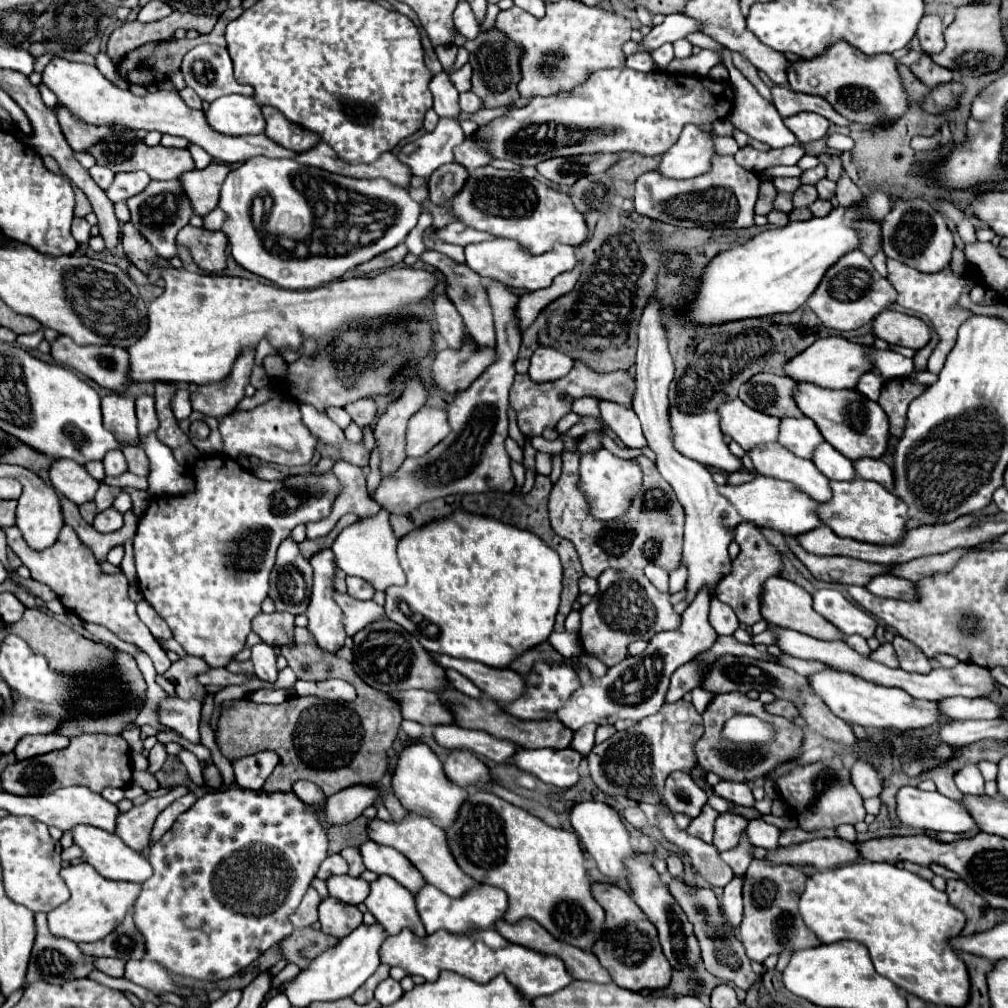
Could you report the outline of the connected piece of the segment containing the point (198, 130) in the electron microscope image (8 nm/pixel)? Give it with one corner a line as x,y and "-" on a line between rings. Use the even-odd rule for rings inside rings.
53,57
51,63
43,71
43,83
57,95
59,103
63,103
73,115
79,119
93,123
93,125
121,125
129,129
145,129
145,131
159,131
169,135
185,137
187,141
203,147
213,159
219,159
223,163
241,163
253,157
287,157
295,159
295,151
289,151
275,141
271,141
265,133
253,135
253,137
229,137
219,131
215,131
211,125
207,125
207,119
201,111
189,109
179,93
169,91
155,91
147,93
145,97
133,95
129,89
119,89
111,81
107,81
101,71
95,65
87,63
75,63
61,57

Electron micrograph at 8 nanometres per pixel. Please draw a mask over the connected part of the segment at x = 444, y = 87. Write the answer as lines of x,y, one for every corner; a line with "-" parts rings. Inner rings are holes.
435,75
429,83
429,89
433,93
435,99
435,113
439,117
457,117
461,113
459,105
457,105
457,89
455,85
449,81
449,75

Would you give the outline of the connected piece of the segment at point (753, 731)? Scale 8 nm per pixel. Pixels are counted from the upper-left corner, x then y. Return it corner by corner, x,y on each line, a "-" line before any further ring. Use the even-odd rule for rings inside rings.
737,713
725,721
721,737
735,745
765,745
775,739
775,727
755,715

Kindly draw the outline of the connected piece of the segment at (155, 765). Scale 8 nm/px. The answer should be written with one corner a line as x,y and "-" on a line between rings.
155,743
155,747
153,747
151,753
149,753
149,767
147,767
147,769
149,769
151,773
157,773
157,771
163,767
165,759
167,759
165,745
163,745
163,743

